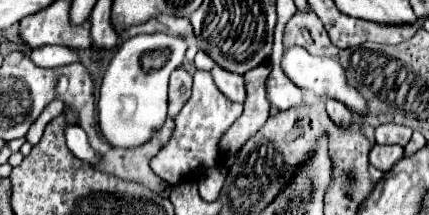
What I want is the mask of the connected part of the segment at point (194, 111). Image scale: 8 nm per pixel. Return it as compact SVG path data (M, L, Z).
M196 71L194 85L192 85L192 97L182 107L182 111L174 117L174 125L176 125L174 133L168 139L168 143L158 151L158 155L152 157L150 169L158 177L162 177L166 183L176 185L180 179L196 177L204 173L206 169L216 167L222 161L220 139L240 115L242 115L242 105L226 99L218 91L218 87L214 87L212 75L208 71Z

